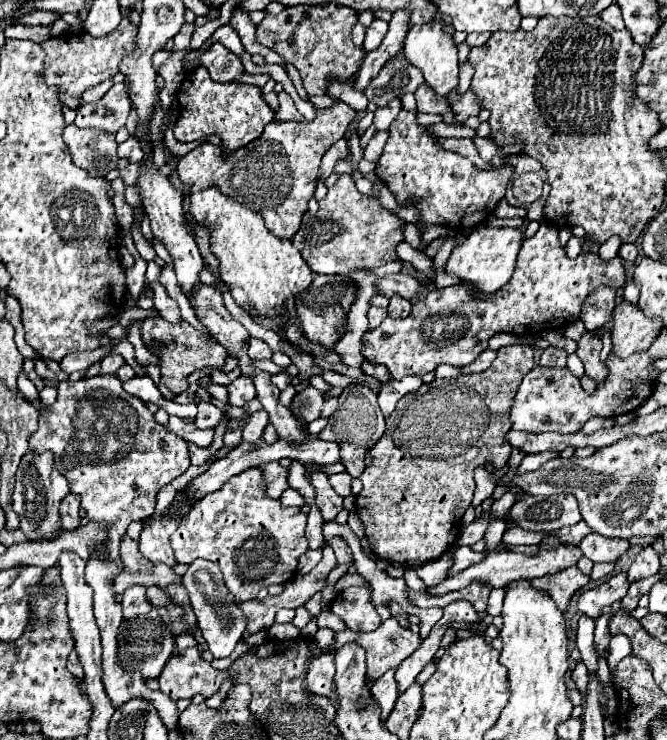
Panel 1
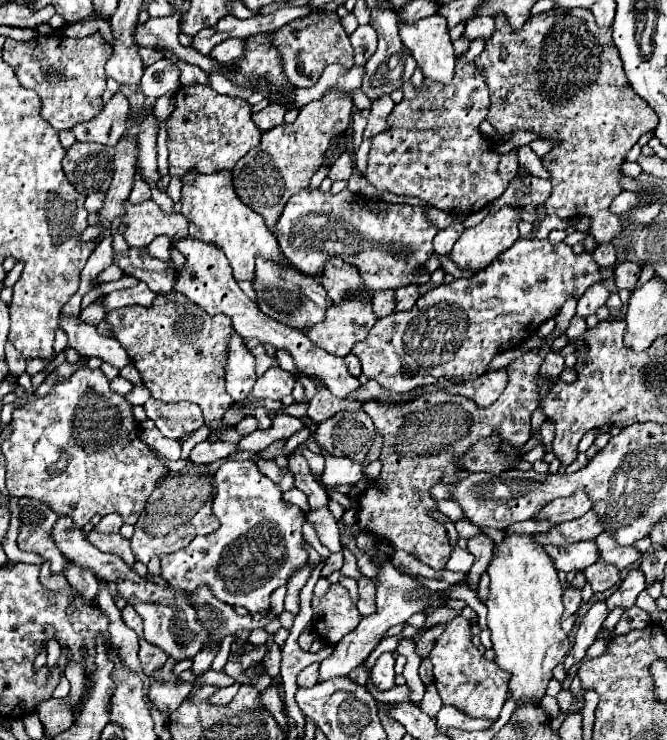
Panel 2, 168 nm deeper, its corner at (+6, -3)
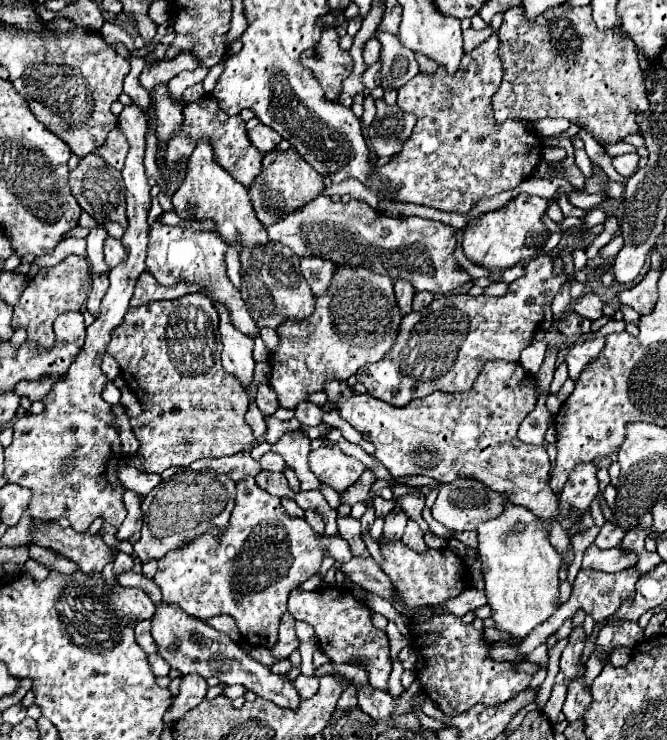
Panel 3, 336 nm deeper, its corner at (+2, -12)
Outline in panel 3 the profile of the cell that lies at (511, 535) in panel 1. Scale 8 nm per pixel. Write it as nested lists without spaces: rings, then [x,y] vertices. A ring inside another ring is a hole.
[[[606,522],[606,524],[600,528],[594,544],[596,544],[598,548],[614,548],[614,546],[620,544],[620,540],[624,538],[624,534],[626,534],[626,532],[622,532],[622,528],[616,528],[614,524]]]

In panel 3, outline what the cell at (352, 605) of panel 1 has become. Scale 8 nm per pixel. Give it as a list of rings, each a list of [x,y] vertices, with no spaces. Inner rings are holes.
[[[326,586],[312,592],[292,592],[288,598],[288,612],[296,620],[304,620],[310,624],[318,636],[320,650],[332,660],[332,662],[350,662],[354,658],[364,660],[364,668],[370,672],[370,686],[388,690],[388,678],[392,672],[392,662],[388,654],[388,636],[386,632],[372,626],[370,610],[354,600],[352,592],[348,588],[336,588]]]

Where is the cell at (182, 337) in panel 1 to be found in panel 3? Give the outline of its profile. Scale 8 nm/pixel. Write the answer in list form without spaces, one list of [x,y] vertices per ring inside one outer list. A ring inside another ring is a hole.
[[[200,294],[130,308],[124,322],[114,328],[106,352],[120,364],[126,384],[136,392],[144,410],[138,418],[130,418],[130,426],[140,440],[138,454],[144,456],[144,472],[162,474],[172,466],[190,466],[200,458],[232,456],[254,448],[254,432],[244,422],[250,402],[248,394],[238,380],[232,380],[232,376],[224,372],[220,364],[220,348],[218,310],[208,296]]]

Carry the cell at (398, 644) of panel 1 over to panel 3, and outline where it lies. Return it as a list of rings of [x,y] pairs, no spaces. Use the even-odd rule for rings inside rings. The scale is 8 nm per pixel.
[[[352,684],[352,686],[348,686],[344,692],[342,692],[342,696],[340,696],[340,700],[338,700],[338,708],[342,708],[342,710],[350,710],[350,708],[354,708],[356,704],[358,704],[358,696],[356,696],[356,686]]]

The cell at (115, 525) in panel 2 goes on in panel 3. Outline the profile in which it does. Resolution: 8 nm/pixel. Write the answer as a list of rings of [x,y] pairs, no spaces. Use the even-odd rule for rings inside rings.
[[[128,490],[128,496],[124,496],[124,504],[128,504],[128,516],[116,530],[116,538],[120,538],[120,540],[128,540],[134,532],[140,532],[140,528],[142,528],[140,496],[136,492]]]

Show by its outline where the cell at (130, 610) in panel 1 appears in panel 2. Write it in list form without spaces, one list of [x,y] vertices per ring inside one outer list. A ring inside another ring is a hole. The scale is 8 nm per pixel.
[[[130,605],[122,611],[122,619],[124,619],[124,623],[126,623],[130,629],[134,629],[134,631],[138,633],[138,637],[142,637],[142,619],[140,619],[140,615],[138,615]]]

